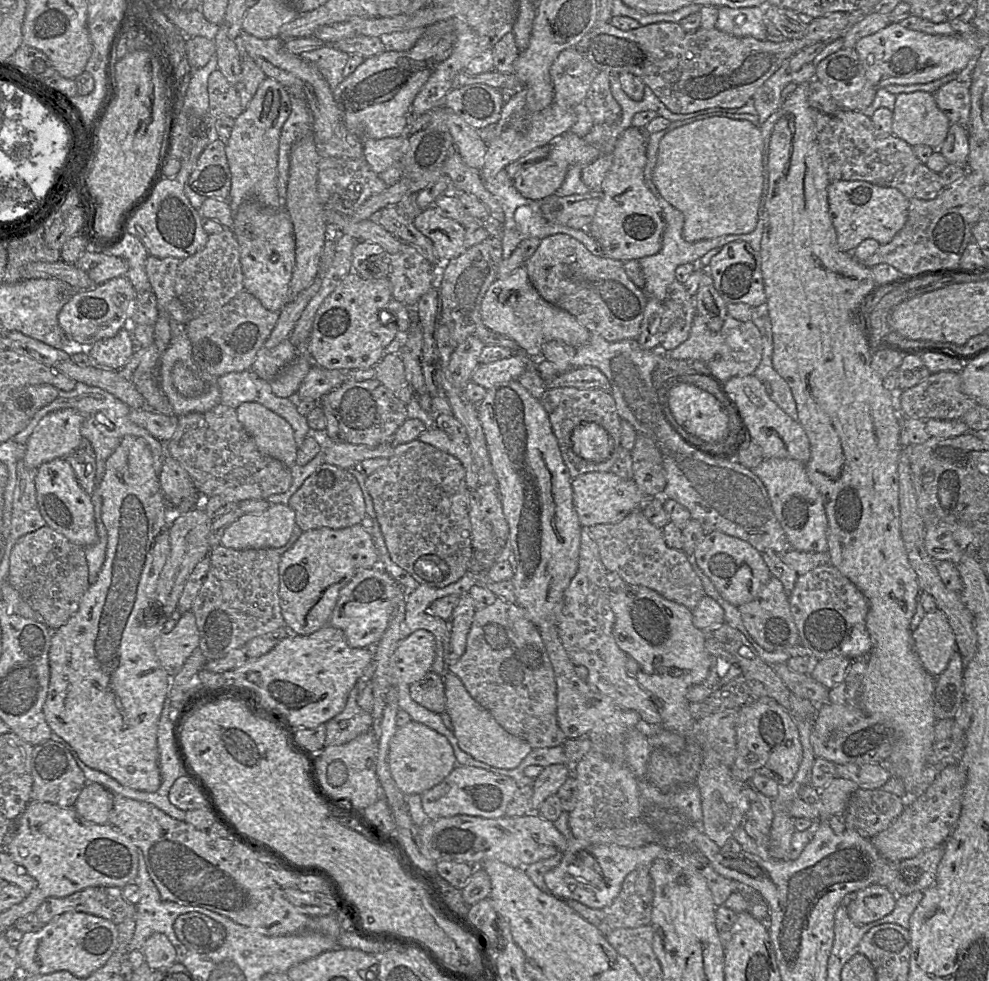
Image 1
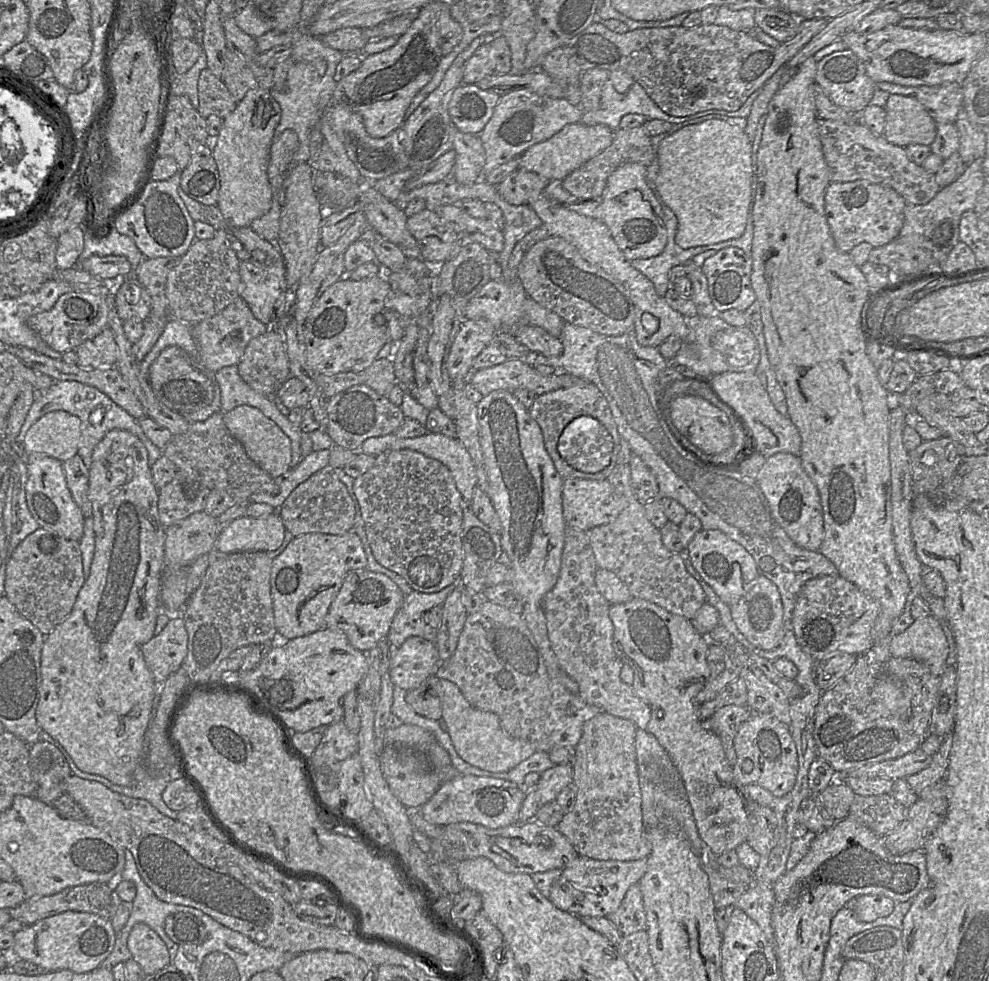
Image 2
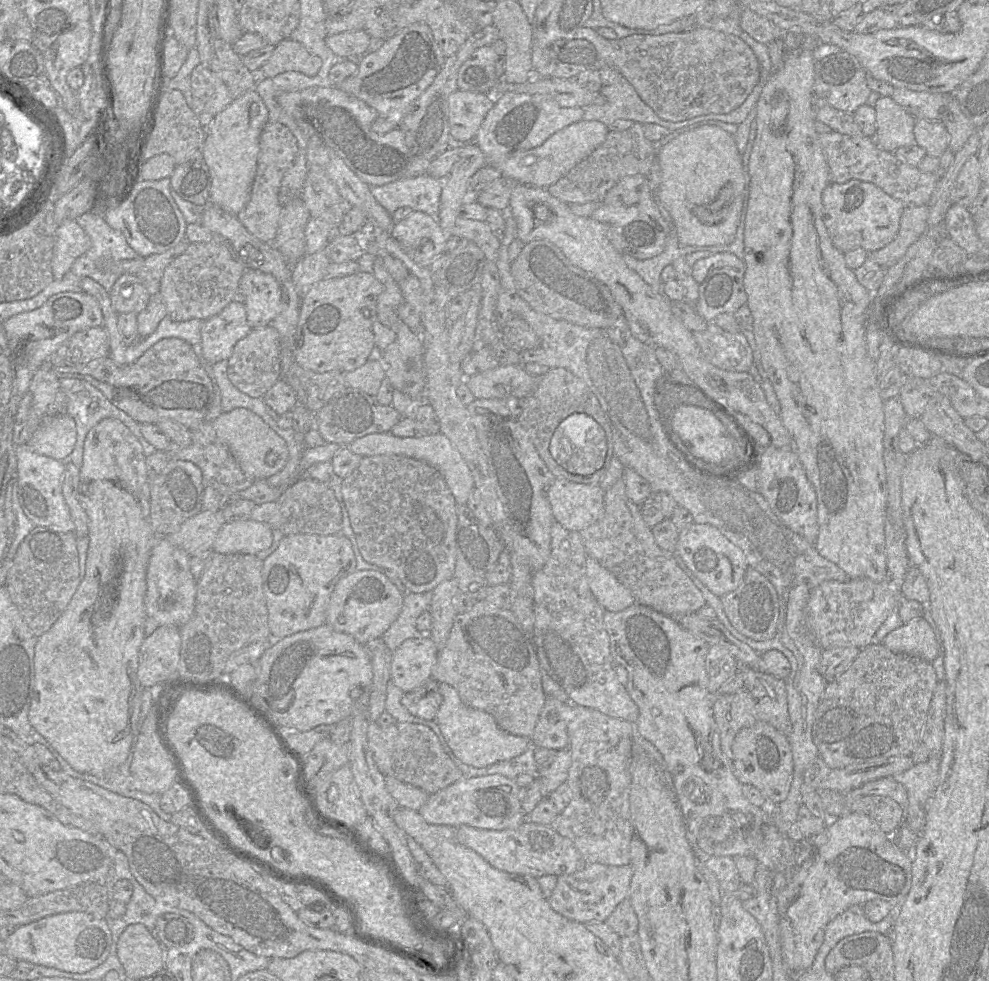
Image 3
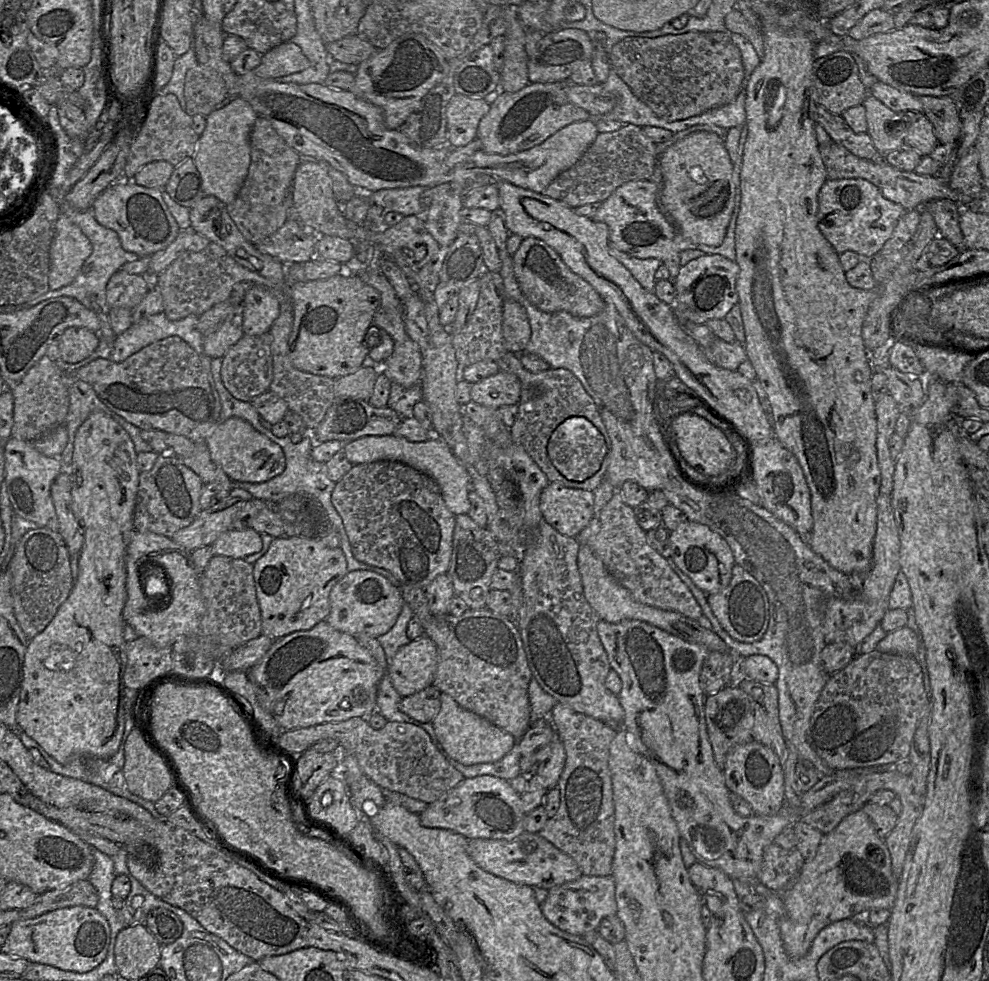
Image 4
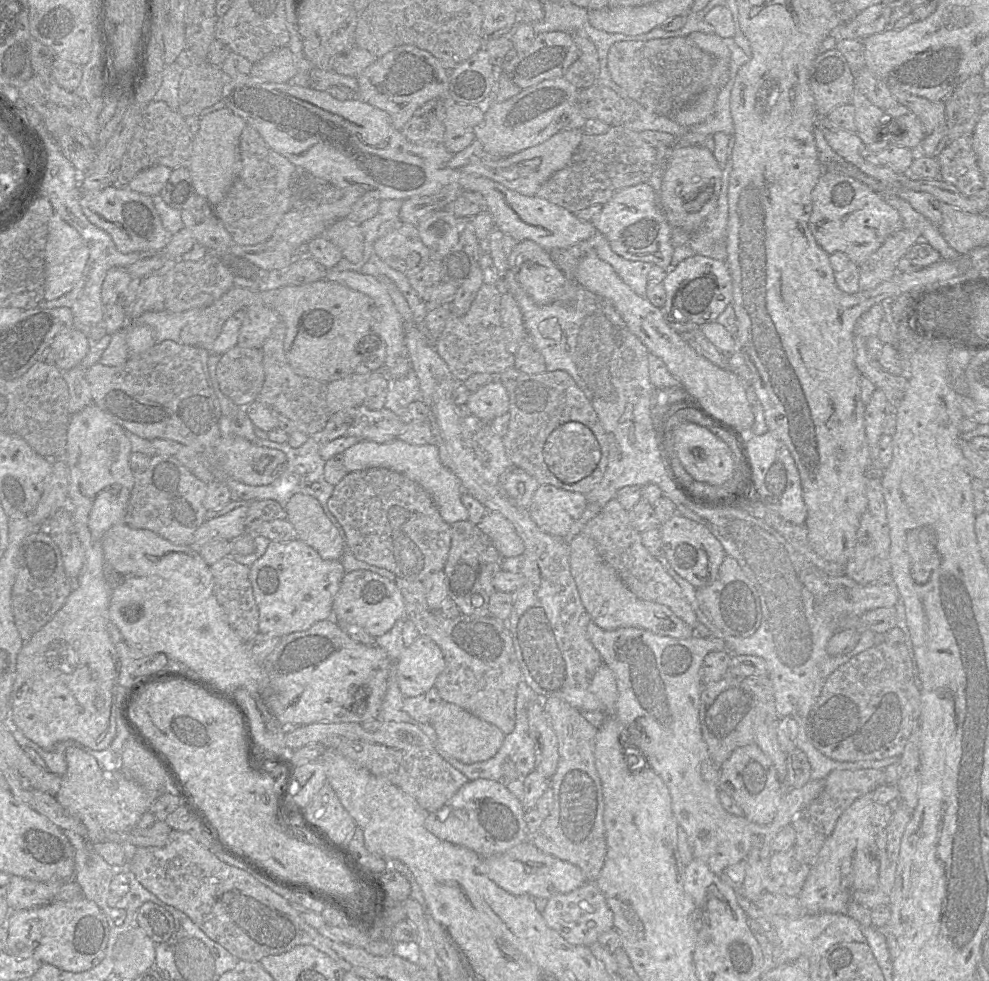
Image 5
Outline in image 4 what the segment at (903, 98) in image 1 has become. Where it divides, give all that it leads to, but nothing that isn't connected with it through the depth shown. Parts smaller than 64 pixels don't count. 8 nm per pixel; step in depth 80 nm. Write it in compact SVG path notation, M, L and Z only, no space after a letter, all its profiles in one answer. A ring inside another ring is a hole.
M868 95L862 102L866 110L867 134L875 149L886 154L904 145L908 118L897 113L875 97Z

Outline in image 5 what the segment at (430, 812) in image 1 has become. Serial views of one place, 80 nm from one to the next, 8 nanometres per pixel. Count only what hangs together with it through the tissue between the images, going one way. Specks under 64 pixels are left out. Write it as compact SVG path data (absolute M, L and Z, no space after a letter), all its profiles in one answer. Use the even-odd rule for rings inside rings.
M487 779L468 780L440 809L428 813L424 827L437 838L463 846L477 853L481 858L503 854L511 848L528 841L528 832L521 799L516 798L506 787L507 782Z

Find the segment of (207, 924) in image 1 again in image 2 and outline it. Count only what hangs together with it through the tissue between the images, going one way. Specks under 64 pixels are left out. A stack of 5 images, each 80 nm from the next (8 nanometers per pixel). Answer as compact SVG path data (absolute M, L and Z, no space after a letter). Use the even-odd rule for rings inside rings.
M175 913L165 918L166 935L178 946L199 945L208 936L205 925L191 913Z

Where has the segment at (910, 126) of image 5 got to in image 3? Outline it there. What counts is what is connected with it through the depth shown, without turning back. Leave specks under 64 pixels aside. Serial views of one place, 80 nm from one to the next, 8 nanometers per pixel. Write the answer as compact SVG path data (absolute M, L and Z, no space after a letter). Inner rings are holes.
M916 119L914 126L916 145L926 151L926 155L939 158L948 148L950 135L941 121Z

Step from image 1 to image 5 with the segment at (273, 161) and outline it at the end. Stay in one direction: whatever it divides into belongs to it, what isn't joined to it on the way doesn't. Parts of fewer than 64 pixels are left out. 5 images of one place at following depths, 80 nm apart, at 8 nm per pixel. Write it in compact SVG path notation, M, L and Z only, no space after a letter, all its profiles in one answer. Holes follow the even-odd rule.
M223 107L200 118L198 132L193 136L188 163L197 194L213 207L220 203L231 187L240 167L240 136L247 126L245 120Z

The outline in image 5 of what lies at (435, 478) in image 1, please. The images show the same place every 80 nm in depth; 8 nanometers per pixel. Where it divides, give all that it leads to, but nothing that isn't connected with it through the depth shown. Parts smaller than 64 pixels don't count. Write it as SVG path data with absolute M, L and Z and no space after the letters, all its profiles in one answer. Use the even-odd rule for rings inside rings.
M368 468L360 471L348 472L341 479L341 481L334 486L332 495L329 498L327 505L331 514L337 519L343 528L346 535L347 546L352 551L352 554L356 559L380 568L384 568L393 573L396 577L408 581L423 582L423 580L429 574L443 571L451 547L451 525L442 519L430 494L416 482L410 480L403 474L386 468Z

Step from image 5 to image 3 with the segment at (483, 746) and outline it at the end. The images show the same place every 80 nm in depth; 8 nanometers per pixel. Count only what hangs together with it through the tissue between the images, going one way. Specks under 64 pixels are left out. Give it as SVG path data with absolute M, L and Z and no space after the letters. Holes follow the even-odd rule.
M439 683L442 703L436 717L432 720L439 726L447 745L452 753L464 764L483 768L498 762L510 760L531 747L530 740L503 731L493 716L485 711L464 704L455 688Z

